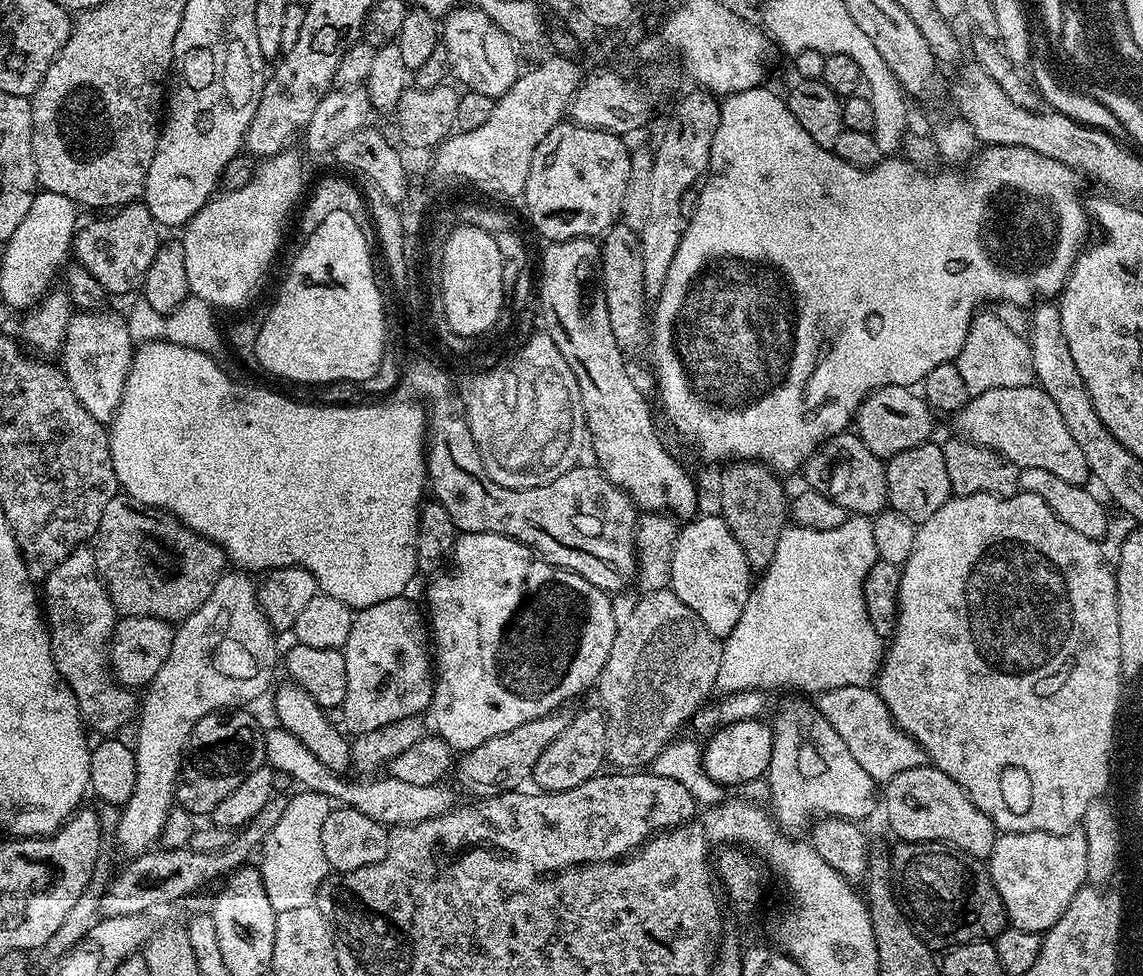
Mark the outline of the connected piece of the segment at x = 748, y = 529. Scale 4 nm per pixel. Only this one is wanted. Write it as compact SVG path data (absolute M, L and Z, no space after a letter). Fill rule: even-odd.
M733 460L723 465L724 473L720 476L720 508L718 514L730 526L730 534L738 538L742 550L746 554L746 562L754 570L763 570L770 566L774 558L774 550L778 546L778 538L782 538L786 525L790 520L790 496L784 493L784 484L779 475L767 464L758 460Z

